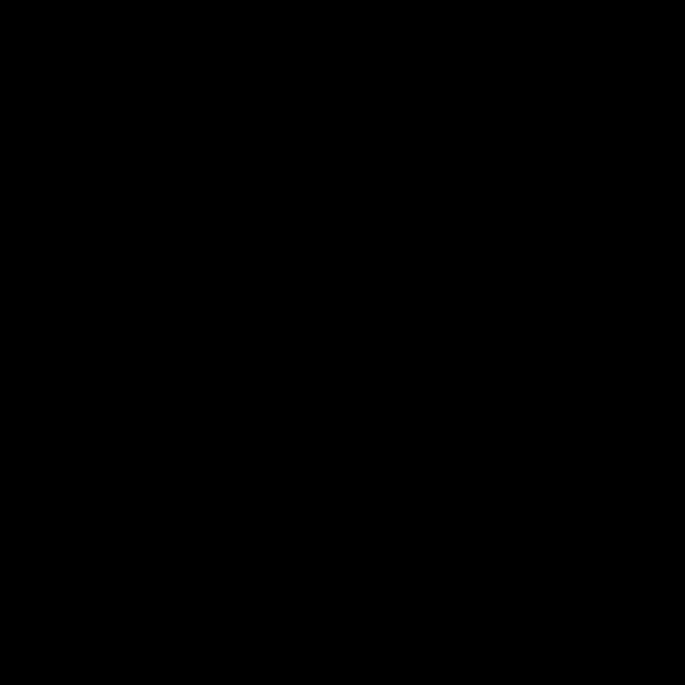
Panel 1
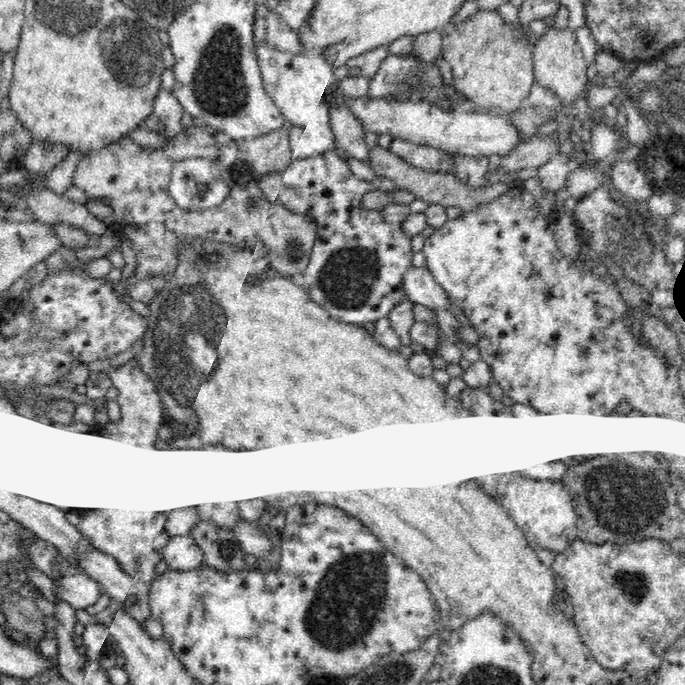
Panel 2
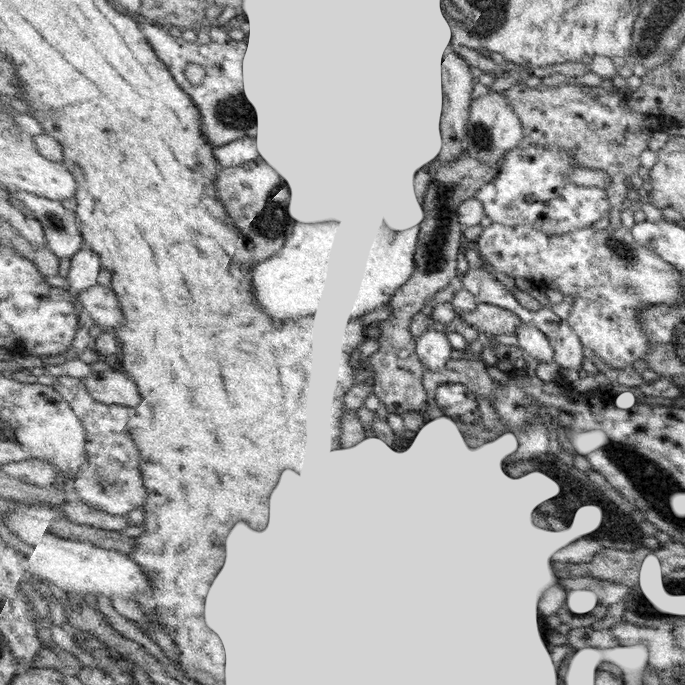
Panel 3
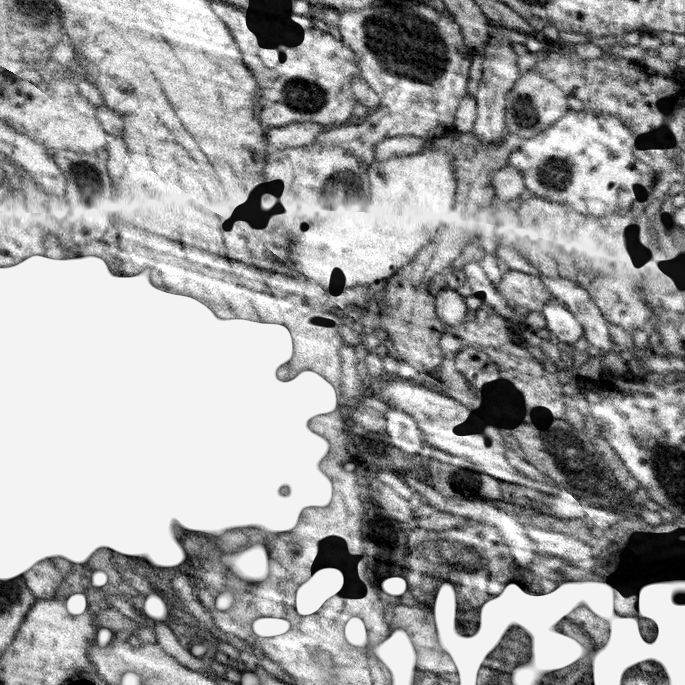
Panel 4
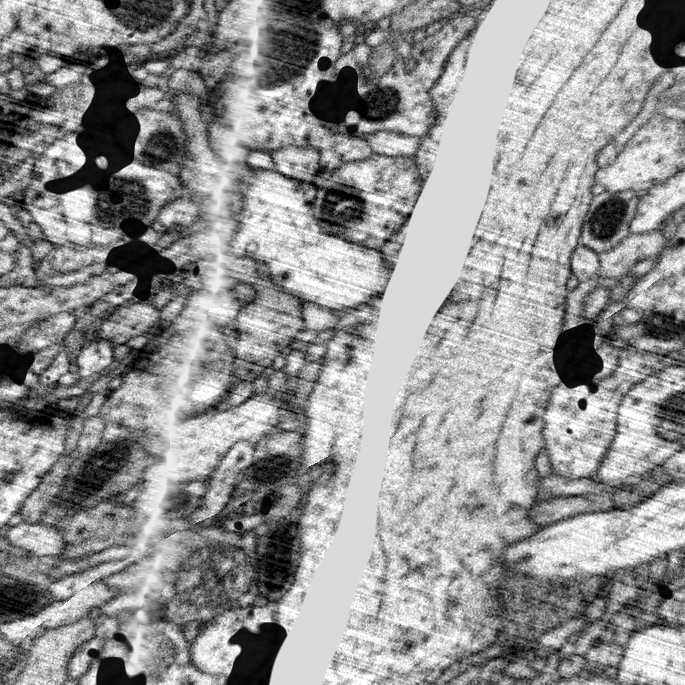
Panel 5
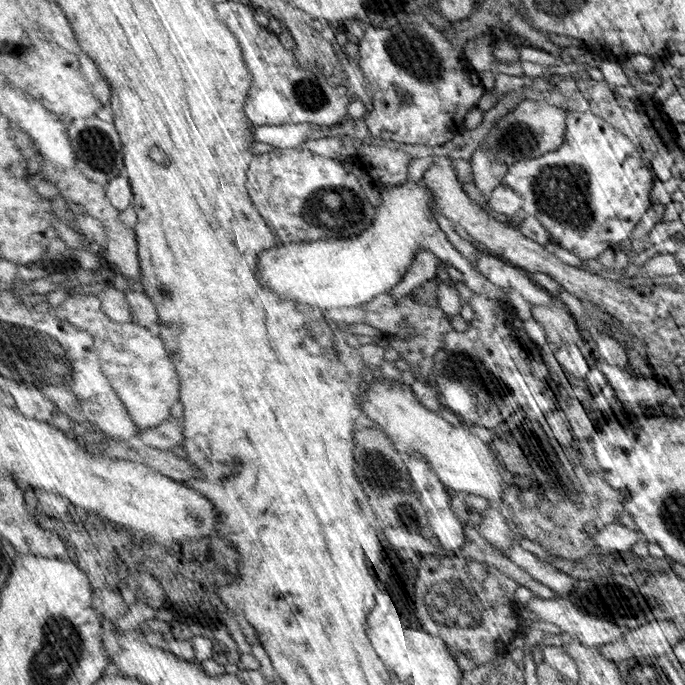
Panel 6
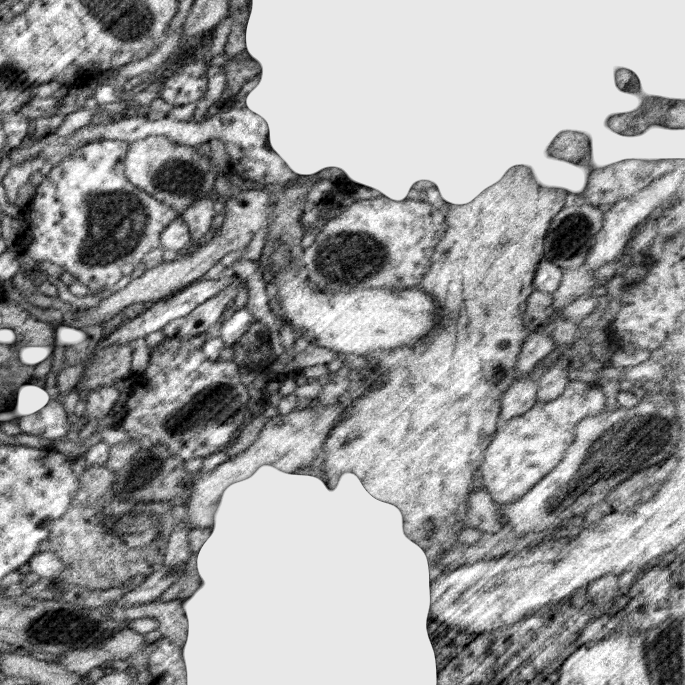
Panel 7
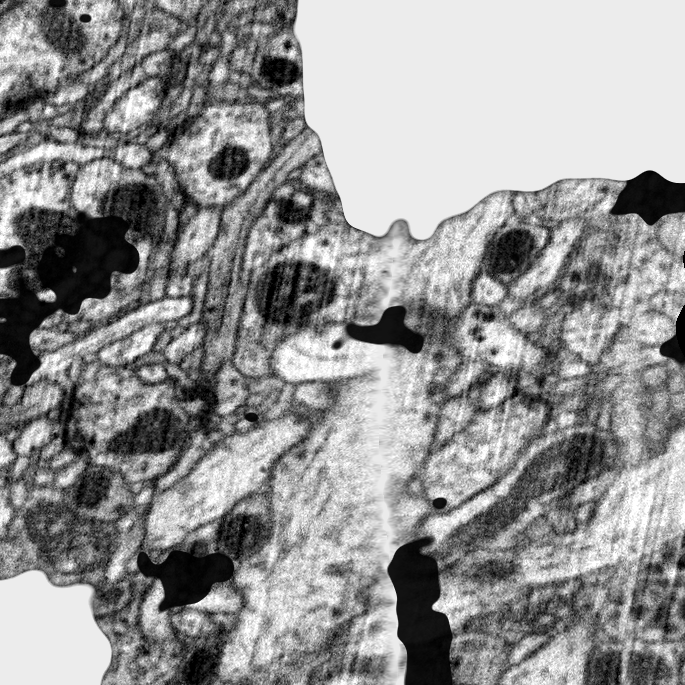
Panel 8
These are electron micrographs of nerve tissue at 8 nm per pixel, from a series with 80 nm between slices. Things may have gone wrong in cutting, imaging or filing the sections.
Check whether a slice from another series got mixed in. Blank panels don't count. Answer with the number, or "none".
2

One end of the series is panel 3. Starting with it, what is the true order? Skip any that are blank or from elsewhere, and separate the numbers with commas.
3, 4, 5, 6, 7, 8

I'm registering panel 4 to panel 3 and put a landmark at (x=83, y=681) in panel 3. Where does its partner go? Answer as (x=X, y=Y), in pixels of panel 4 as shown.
(x=99, y=618)

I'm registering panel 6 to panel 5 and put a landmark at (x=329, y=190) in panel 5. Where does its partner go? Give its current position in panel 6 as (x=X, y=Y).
(x=352, y=185)

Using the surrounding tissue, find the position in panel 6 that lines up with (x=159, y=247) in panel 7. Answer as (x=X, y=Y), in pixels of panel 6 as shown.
(x=525, y=214)

